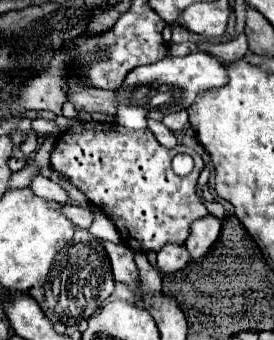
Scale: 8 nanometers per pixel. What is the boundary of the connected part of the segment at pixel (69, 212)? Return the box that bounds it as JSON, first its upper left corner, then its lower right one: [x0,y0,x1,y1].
[51,202,93,228]

